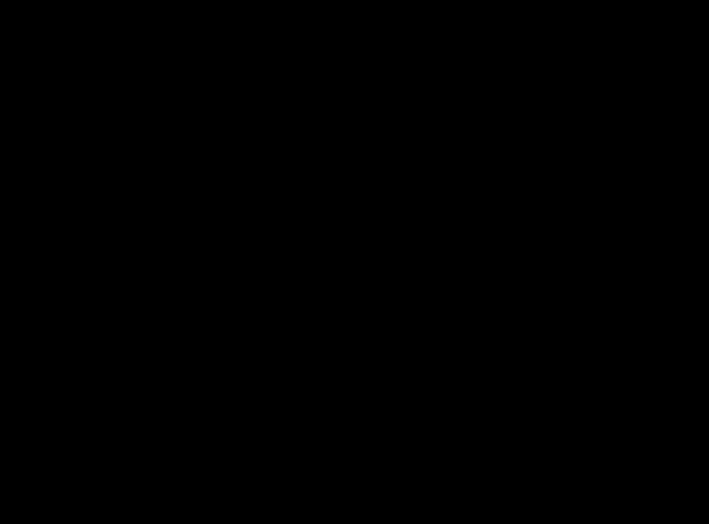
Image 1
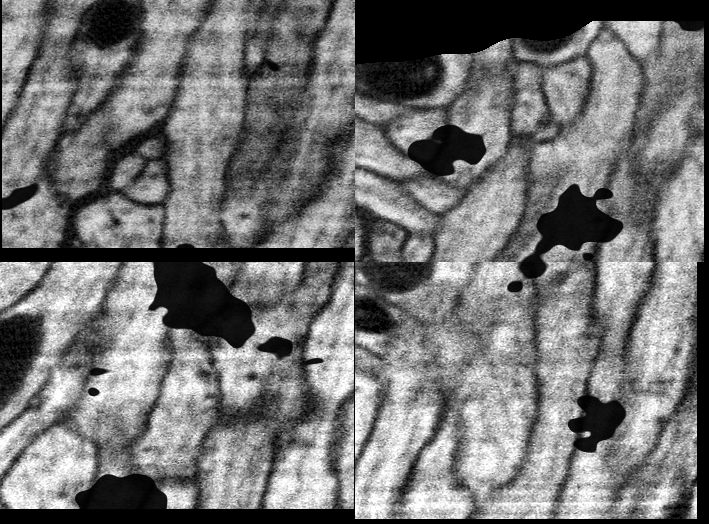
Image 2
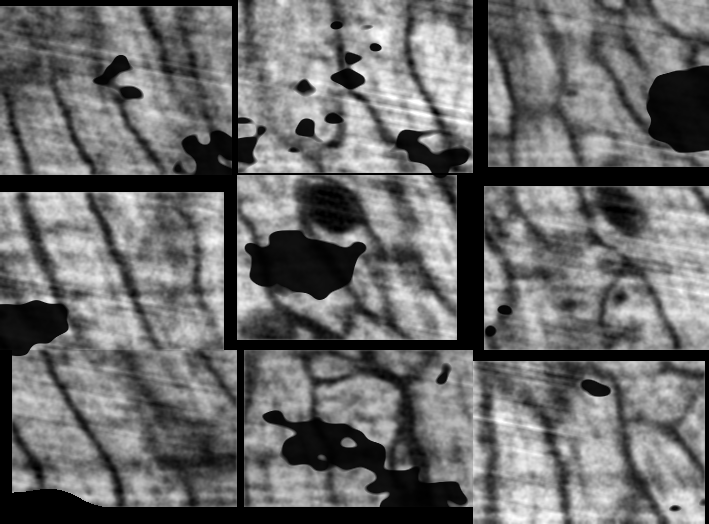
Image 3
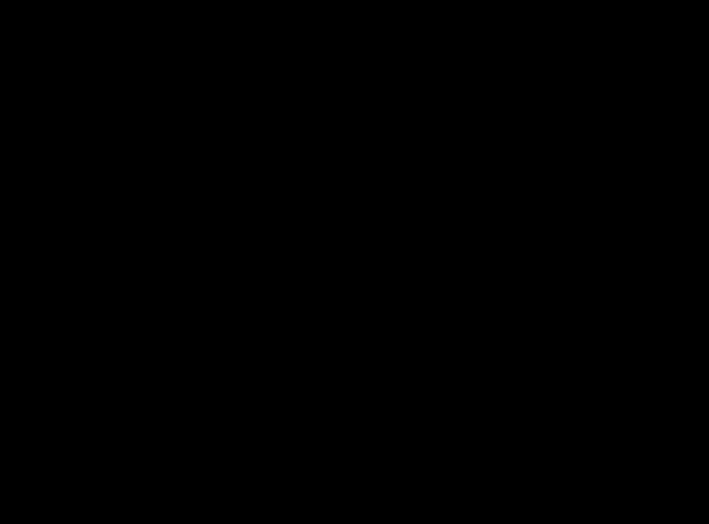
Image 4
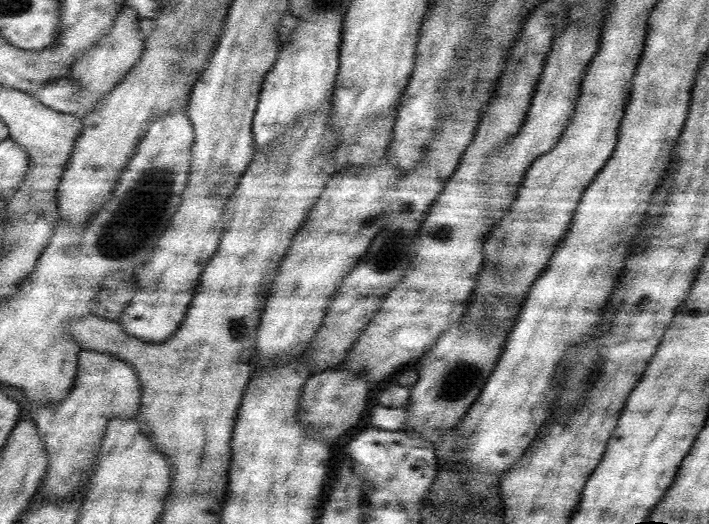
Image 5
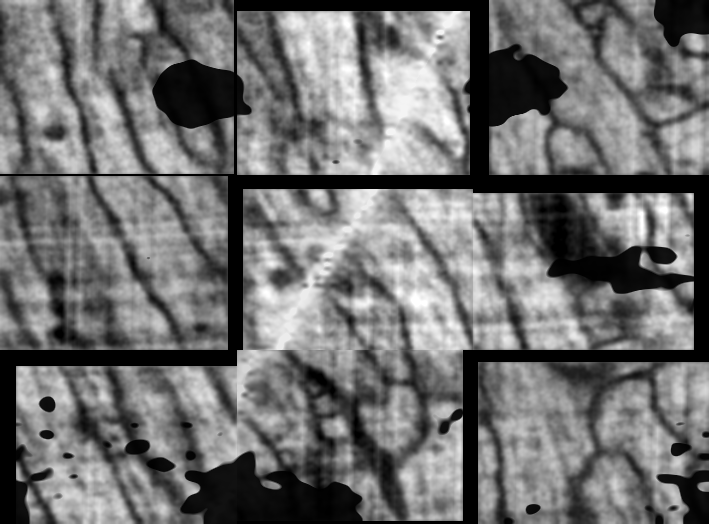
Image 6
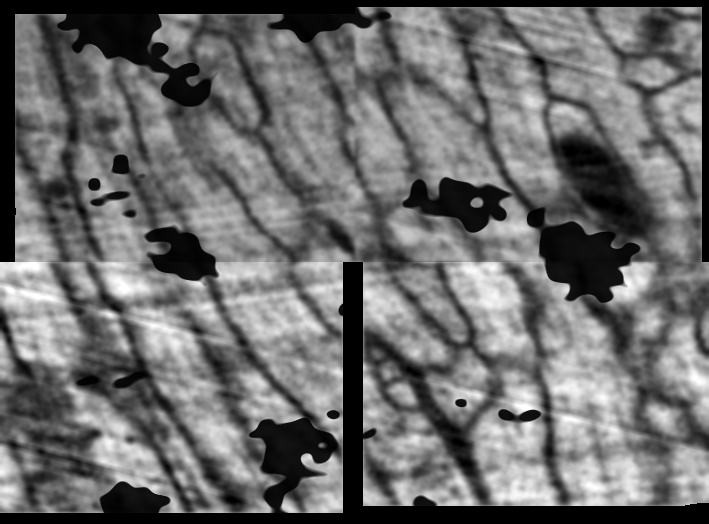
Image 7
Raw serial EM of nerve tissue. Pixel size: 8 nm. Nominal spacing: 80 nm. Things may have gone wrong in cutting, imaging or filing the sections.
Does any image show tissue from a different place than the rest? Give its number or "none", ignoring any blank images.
none

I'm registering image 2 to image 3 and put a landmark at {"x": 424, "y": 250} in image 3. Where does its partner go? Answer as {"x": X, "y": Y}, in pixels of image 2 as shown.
{"x": 17, "y": 72}

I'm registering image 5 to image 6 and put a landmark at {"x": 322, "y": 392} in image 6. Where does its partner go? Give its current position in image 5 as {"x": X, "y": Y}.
{"x": 395, "y": 384}

